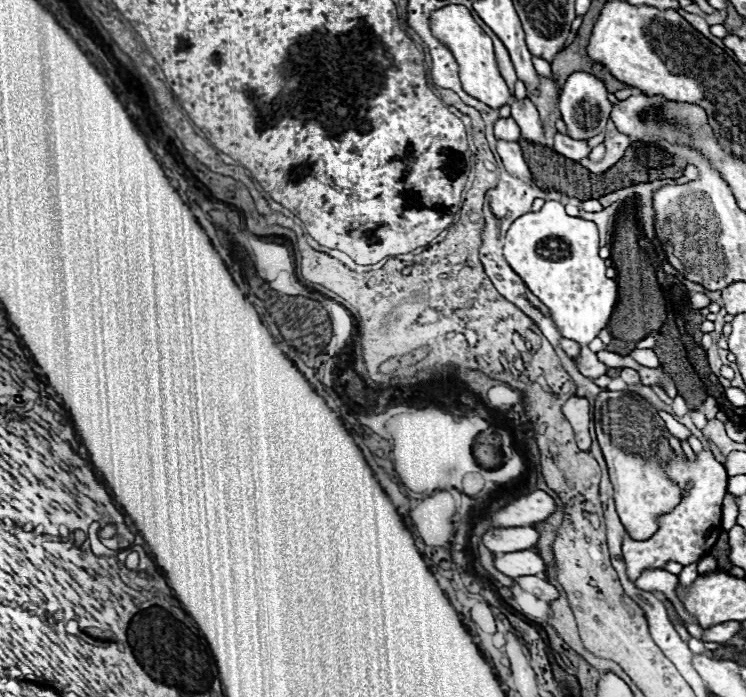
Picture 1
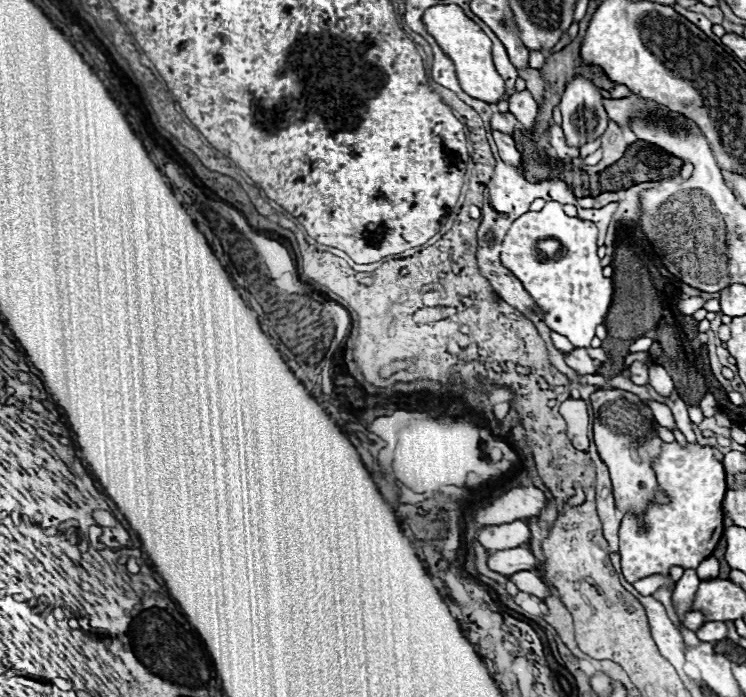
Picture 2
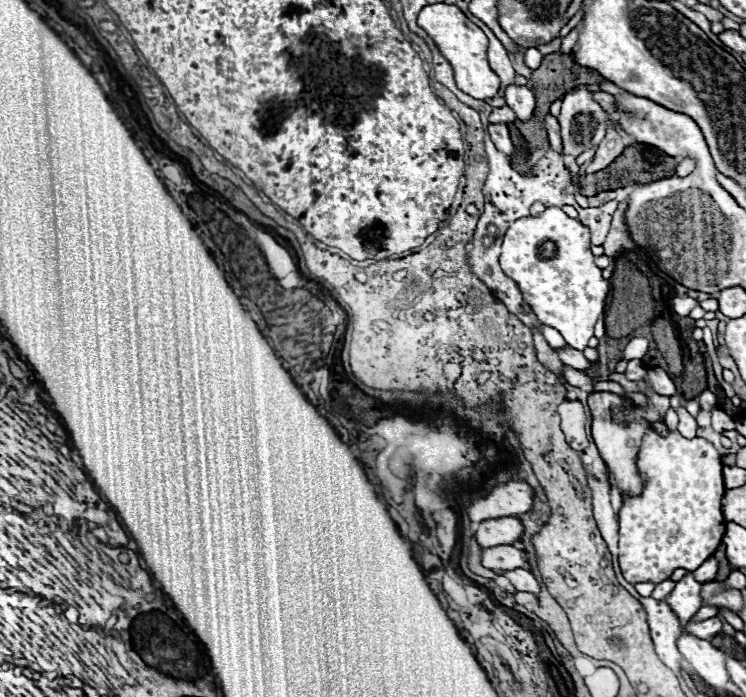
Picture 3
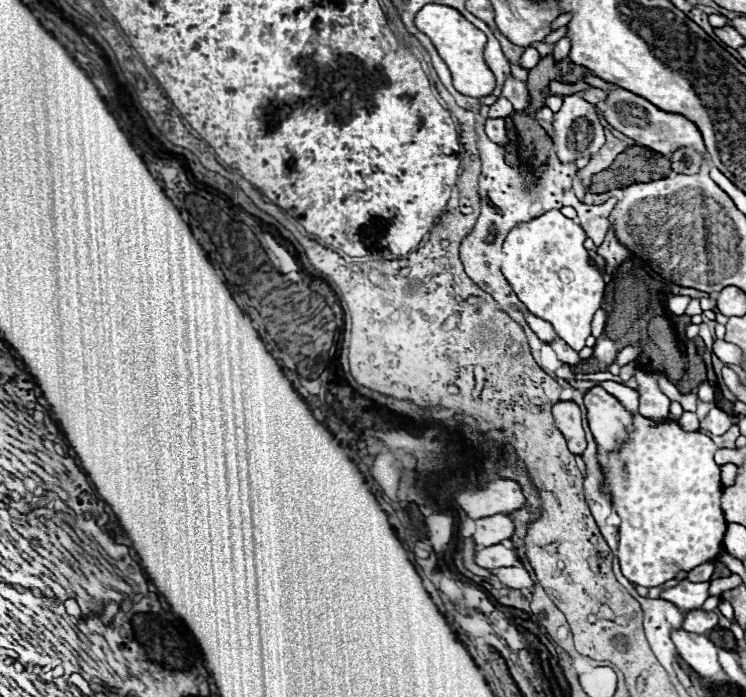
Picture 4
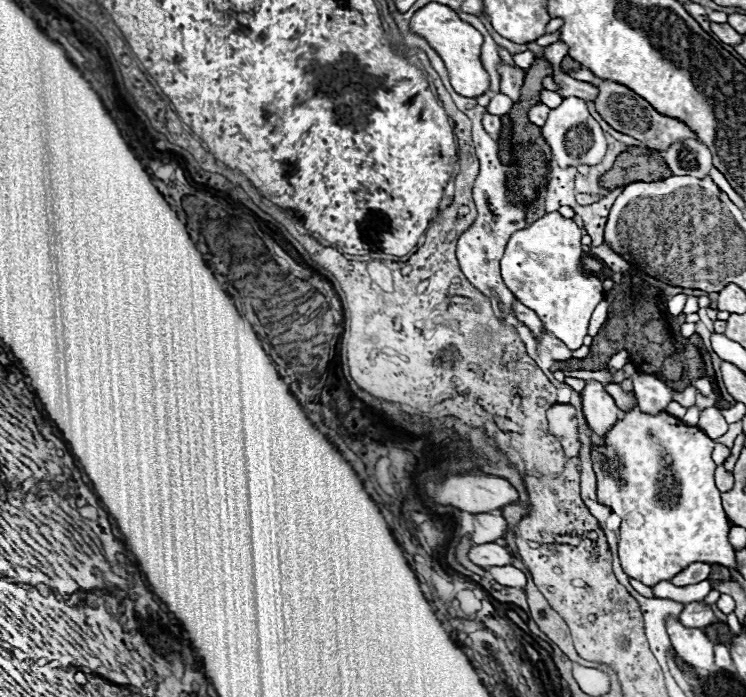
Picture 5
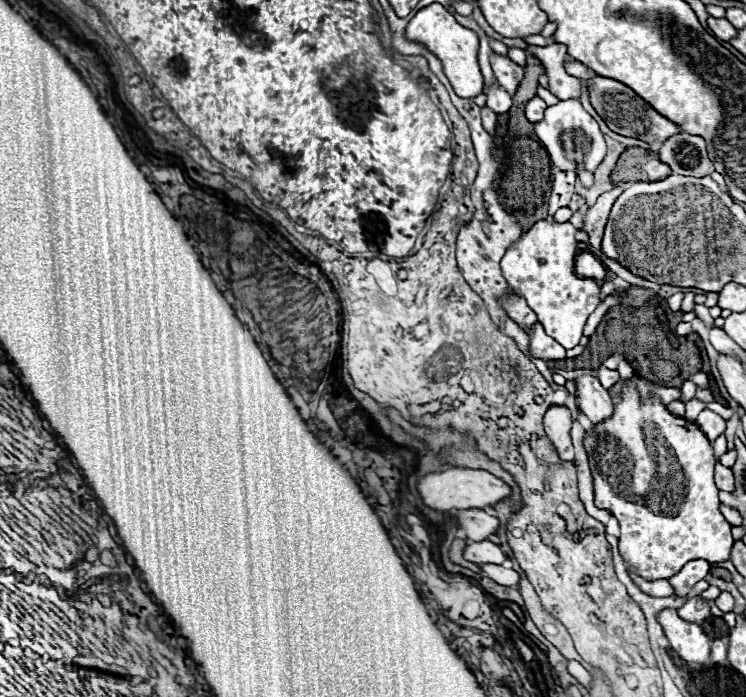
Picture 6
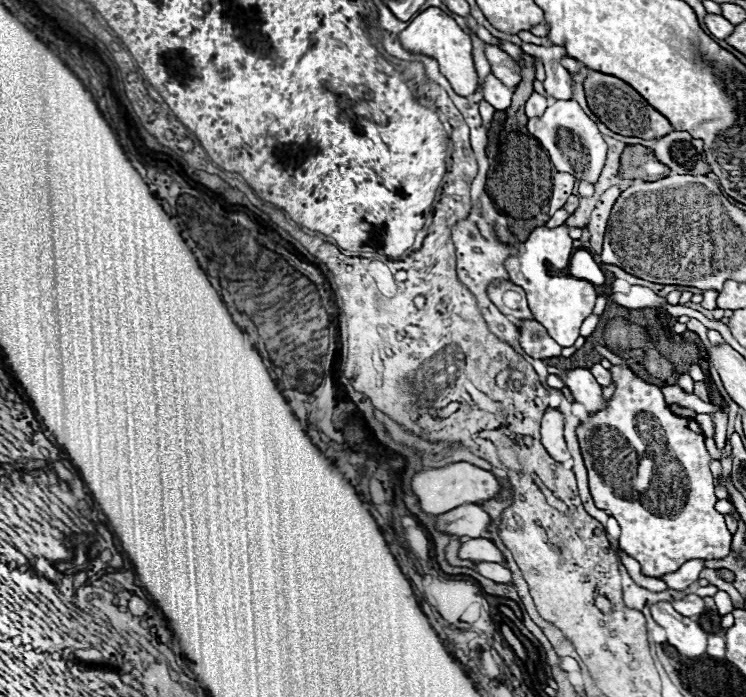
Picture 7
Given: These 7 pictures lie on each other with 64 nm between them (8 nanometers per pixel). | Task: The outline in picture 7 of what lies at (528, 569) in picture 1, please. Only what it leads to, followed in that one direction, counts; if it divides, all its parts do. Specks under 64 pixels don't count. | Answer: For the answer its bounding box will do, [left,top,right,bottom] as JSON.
[458,538,504,562]

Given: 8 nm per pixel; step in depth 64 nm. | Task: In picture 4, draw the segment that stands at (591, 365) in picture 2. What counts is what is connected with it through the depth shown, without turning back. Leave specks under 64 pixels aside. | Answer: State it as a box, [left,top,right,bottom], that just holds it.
[550,338,582,366]

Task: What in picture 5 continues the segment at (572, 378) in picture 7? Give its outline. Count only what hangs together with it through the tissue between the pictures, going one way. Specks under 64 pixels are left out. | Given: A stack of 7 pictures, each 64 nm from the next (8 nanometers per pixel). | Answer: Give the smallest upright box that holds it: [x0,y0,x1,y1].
[580,380,622,436]

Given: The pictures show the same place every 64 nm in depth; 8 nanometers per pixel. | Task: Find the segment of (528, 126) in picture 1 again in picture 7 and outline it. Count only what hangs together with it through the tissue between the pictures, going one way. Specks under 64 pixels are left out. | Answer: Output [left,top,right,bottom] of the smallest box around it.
[484,44,520,88]

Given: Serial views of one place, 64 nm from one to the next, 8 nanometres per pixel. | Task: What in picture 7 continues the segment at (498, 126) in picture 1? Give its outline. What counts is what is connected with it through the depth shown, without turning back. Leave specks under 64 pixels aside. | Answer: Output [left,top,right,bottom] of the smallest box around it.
[482,74,512,110]

